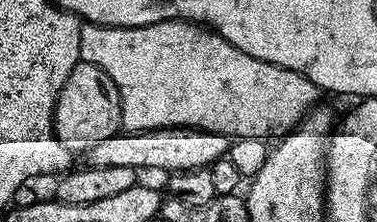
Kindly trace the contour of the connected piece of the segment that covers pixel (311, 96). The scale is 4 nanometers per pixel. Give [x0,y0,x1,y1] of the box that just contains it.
[80,20,320,140]

